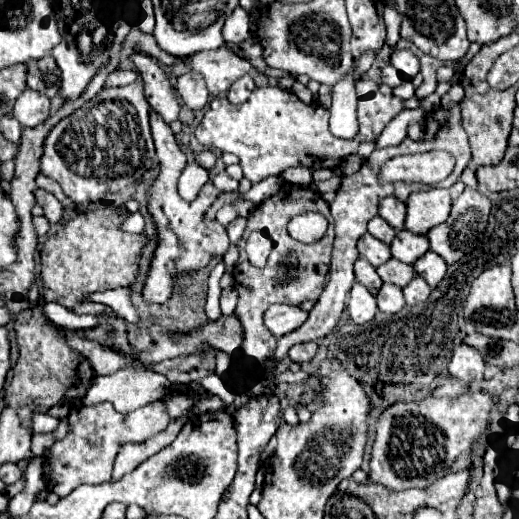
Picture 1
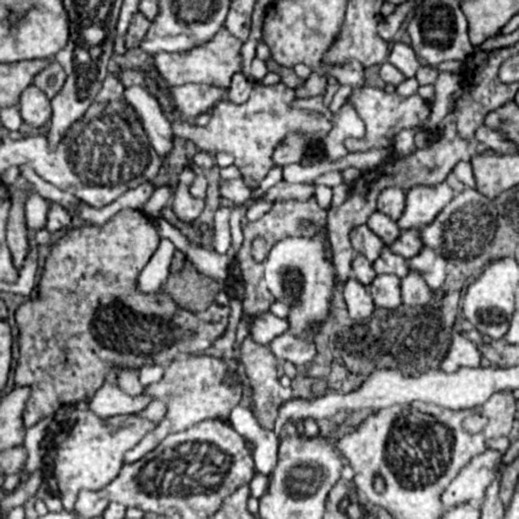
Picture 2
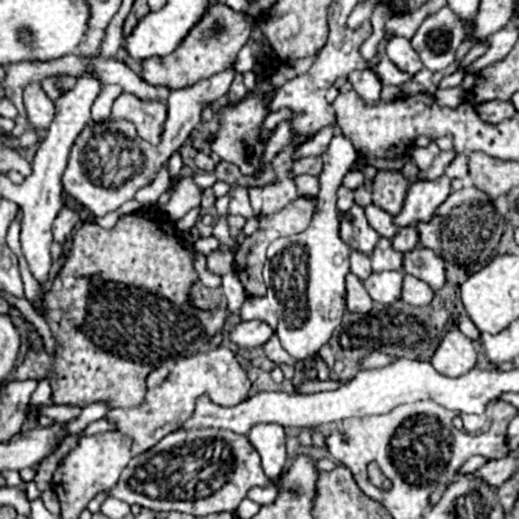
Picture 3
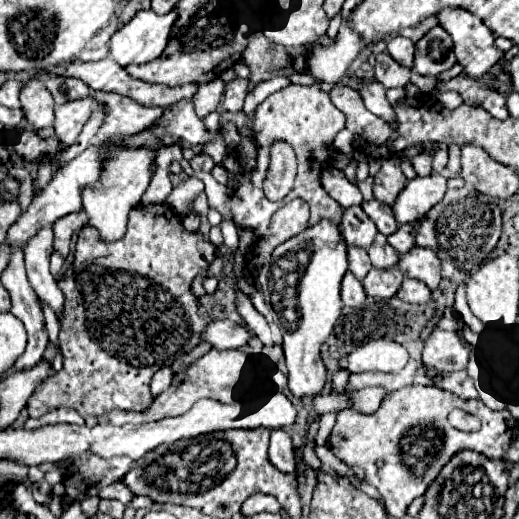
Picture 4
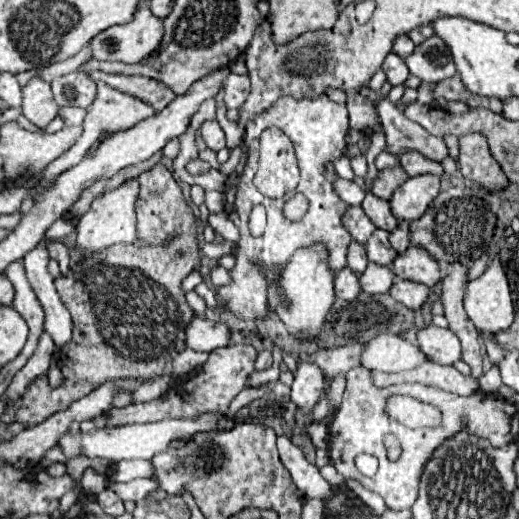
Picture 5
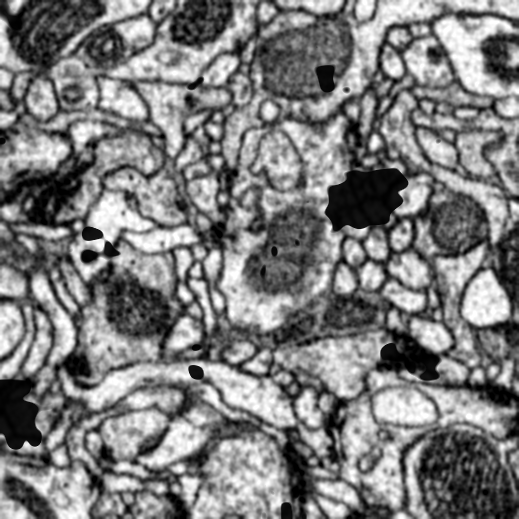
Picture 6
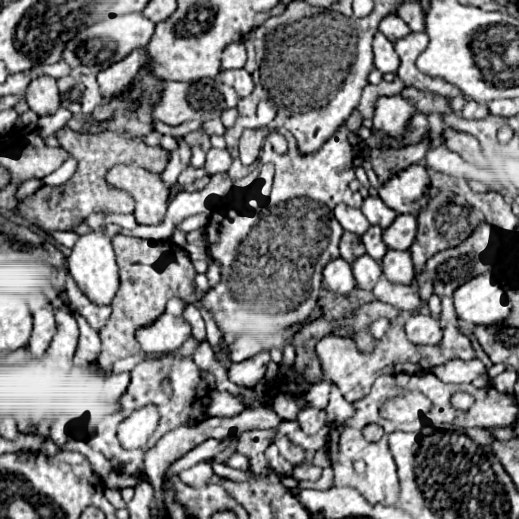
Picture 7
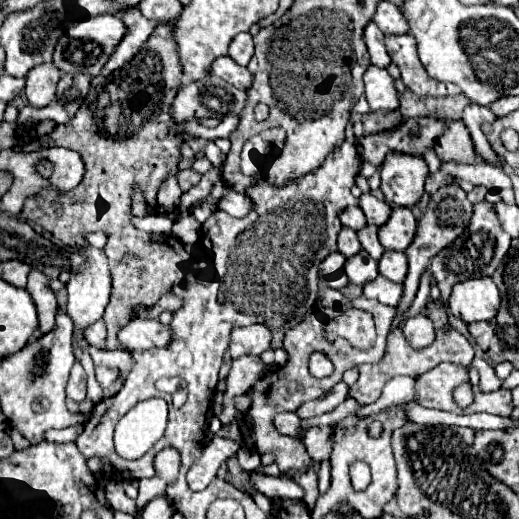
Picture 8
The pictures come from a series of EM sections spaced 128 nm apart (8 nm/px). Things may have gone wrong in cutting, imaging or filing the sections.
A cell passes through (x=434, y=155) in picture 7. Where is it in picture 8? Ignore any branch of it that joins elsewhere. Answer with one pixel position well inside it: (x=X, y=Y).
(x=486, y=175)

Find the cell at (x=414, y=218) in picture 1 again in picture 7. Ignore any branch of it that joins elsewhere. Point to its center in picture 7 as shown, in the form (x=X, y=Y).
(x=407, y=192)

